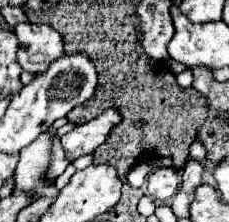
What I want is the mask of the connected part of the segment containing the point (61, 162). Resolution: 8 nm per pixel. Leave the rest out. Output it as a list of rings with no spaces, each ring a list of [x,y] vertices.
[[[55,136],[55,142],[53,142],[53,158],[51,158],[51,164],[49,164],[49,170],[47,170],[47,178],[49,180],[55,180],[59,174],[65,172],[65,168],[69,166],[65,154],[63,154],[63,148],[59,144],[59,138]]]

